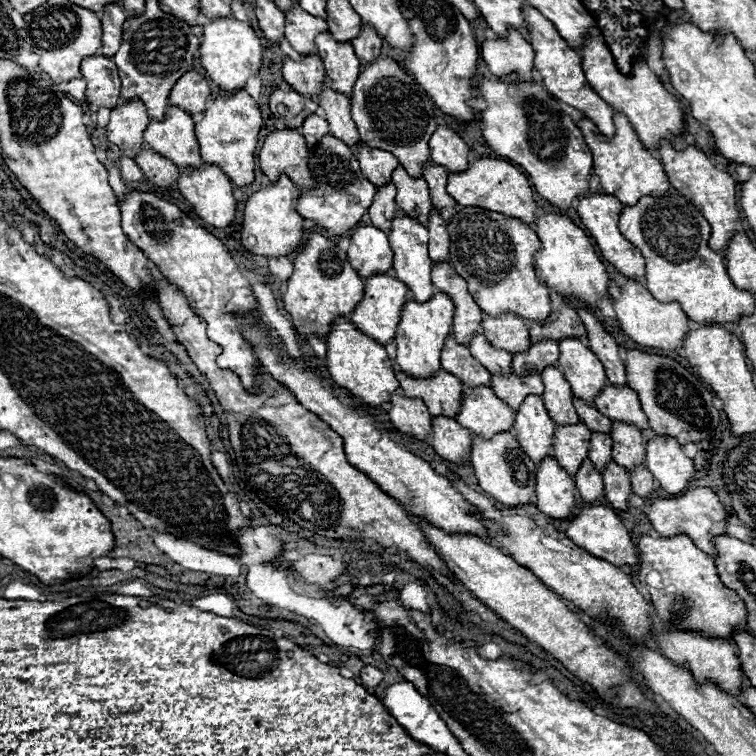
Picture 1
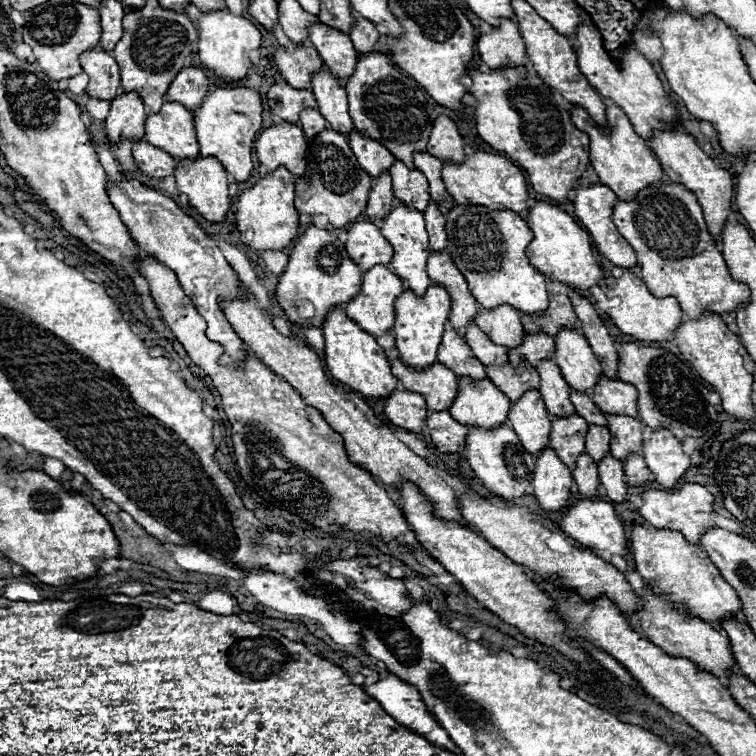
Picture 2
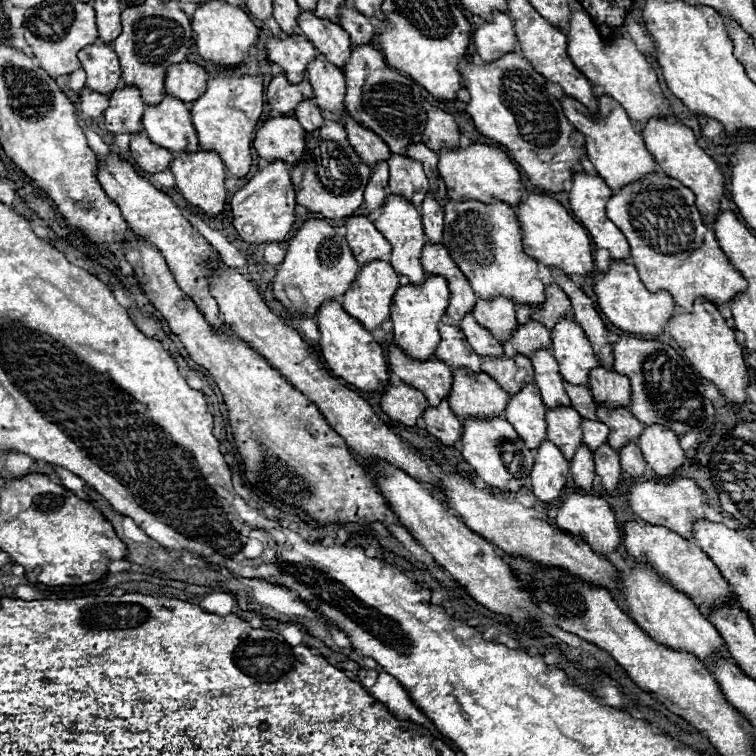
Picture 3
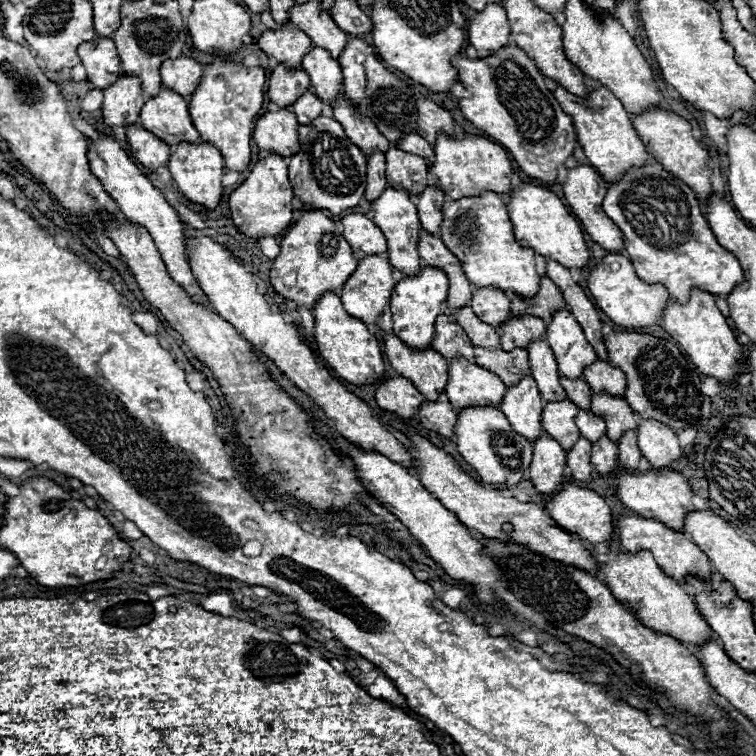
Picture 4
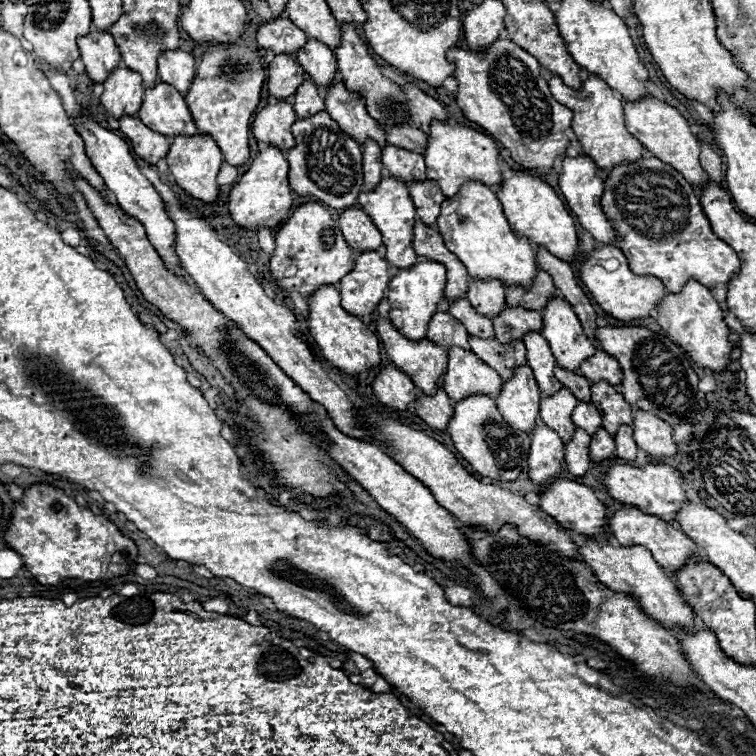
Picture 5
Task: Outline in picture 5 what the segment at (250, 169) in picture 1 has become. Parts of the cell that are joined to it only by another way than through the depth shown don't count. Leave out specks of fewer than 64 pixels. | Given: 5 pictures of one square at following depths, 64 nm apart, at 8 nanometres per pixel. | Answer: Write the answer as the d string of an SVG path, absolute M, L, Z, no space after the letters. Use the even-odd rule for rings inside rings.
M212 44L198 62L196 78L186 92L188 108L194 116L200 134L212 136L232 166L244 166L250 158L250 124L260 104L260 92L266 78L264 64L248 46L242 44Z

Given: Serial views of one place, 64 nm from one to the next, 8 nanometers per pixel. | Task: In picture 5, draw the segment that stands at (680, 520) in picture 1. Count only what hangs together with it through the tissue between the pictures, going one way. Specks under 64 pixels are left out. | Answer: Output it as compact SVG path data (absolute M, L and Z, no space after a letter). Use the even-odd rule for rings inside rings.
M610 464L606 470L606 486L612 498L616 498L618 502L630 506L634 504L636 508L642 508L642 512L650 512L652 516L662 516L662 520L674 520L674 512L678 512L678 504L682 504L682 500L688 500L686 490L682 488L682 476L676 468L668 466L668 464L646 464L642 468L632 466L632 464Z

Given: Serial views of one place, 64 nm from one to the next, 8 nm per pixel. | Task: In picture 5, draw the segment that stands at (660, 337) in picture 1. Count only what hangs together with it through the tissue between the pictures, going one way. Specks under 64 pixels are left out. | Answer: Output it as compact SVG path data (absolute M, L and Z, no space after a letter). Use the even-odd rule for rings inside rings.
M600 246L592 254L584 254L584 260L580 260L580 276L600 308L624 324L636 324L636 320L650 318L662 296L666 296L664 284L658 278L636 276L628 268L628 260L622 250L616 246Z

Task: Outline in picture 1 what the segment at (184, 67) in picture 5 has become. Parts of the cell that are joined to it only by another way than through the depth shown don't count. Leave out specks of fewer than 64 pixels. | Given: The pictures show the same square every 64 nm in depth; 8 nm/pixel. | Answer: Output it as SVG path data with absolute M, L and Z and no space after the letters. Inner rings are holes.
M186 72L168 96L168 104L178 104L178 108L186 108L186 112L202 114L208 108L210 86L208 80L198 72Z

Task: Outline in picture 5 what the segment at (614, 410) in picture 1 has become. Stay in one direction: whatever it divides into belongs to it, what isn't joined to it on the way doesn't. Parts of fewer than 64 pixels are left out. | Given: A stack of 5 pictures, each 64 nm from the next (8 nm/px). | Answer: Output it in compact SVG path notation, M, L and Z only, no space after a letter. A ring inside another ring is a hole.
M598 350L592 358L588 358L582 366L580 366L580 374L584 378L588 378L592 384L596 384L598 380L606 380L610 382L610 386L620 386L622 384L622 370L618 366L618 362L614 358L610 358L606 352Z

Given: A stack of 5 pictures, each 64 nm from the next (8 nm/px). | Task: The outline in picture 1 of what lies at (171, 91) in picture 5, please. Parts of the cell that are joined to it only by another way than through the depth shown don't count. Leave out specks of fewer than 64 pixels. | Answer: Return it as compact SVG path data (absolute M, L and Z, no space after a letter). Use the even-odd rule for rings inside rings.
M176 106L166 110L164 122L152 120L148 124L144 140L154 152L172 160L178 168L200 168L204 164L194 134L194 120Z

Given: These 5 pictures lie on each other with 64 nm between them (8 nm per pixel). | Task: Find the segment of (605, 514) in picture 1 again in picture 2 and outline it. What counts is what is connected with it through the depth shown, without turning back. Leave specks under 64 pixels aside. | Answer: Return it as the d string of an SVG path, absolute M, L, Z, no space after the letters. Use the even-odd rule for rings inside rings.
M576 500L564 514L560 520L560 528L566 536L574 538L576 542L580 542L582 546L586 546L590 552L598 554L600 558L604 558L606 562L612 560L612 556L628 556L630 550L628 548L628 536L626 530L622 526L622 522L616 518L616 512L612 508L610 502L596 502L596 500Z

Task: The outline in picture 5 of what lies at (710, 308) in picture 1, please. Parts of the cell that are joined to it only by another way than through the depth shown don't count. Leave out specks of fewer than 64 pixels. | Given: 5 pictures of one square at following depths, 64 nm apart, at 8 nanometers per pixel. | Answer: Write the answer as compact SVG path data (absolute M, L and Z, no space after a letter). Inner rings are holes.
M648 156L634 164L620 164L612 168L604 182L602 208L620 236L618 248L626 254L632 272L662 280L666 290L672 294L682 292L686 280L696 280L706 288L716 288L720 284L728 286L728 280L732 280L732 276L740 272L740 260L736 252L712 232L694 186L686 182L680 172L660 162L656 156Z

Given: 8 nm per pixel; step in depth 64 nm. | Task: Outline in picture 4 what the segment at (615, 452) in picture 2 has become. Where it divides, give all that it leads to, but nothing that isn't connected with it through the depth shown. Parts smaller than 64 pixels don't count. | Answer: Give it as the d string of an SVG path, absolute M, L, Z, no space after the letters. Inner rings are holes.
M594 394L592 412L606 422L606 426L608 426L606 434L614 444L618 444L618 440L622 438L624 432L638 430L640 416L636 416L632 412L632 408L620 398L614 398L608 394Z

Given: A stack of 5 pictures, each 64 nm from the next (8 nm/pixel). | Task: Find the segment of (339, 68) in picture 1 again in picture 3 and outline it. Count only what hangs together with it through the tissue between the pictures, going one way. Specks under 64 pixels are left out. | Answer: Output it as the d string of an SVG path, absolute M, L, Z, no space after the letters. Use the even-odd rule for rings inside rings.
M302 12L298 24L300 30L308 36L308 40L316 46L316 50L322 52L326 60L330 60L330 64L344 70L352 46L348 32L342 30L338 24L330 24L328 20L316 18L314 12Z

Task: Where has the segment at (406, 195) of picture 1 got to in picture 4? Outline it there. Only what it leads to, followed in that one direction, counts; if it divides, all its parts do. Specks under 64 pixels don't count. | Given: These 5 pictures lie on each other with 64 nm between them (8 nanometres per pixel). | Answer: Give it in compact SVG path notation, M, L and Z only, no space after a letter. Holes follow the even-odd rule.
M398 148L386 152L386 176L388 184L394 184L394 188L406 188L410 196L418 196L418 192L428 186L424 160Z

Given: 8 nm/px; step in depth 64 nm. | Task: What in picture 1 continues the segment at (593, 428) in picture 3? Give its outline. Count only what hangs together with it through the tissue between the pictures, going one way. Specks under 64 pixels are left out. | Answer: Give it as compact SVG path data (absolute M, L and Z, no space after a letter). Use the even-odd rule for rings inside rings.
M592 434L588 458L598 472L604 472L606 462L612 462L612 440L606 434Z

